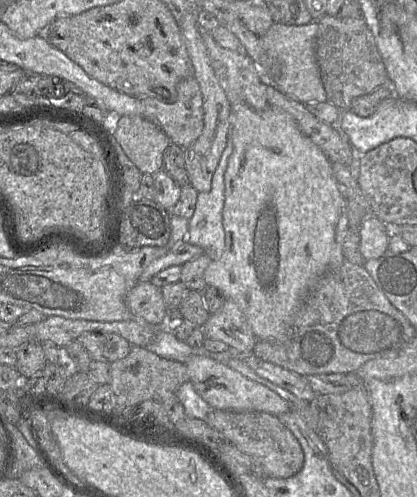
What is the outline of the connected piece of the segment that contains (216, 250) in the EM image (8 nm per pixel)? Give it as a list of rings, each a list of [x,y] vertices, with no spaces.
[[[229,130],[226,147],[212,177],[211,189],[207,192],[198,192],[195,211],[188,224],[186,242],[203,248],[212,258],[219,258],[225,249],[224,174],[232,151],[233,142]]]

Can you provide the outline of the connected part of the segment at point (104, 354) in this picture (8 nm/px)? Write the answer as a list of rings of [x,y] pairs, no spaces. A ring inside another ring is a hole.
[[[85,332],[78,341],[93,361],[112,363],[125,358],[132,345],[123,337],[110,332]]]

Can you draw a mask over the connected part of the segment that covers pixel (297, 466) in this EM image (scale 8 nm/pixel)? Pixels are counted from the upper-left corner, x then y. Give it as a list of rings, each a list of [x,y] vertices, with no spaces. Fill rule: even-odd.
[[[211,411],[206,423],[223,434],[240,451],[252,457],[256,475],[265,478],[289,478],[297,474],[304,464],[304,452],[293,433],[279,417],[266,412]]]

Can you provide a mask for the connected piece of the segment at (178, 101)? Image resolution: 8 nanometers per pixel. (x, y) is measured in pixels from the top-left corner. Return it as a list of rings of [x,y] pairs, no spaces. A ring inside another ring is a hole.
[[[194,76],[181,80],[177,86],[177,97],[168,103],[152,97],[136,97],[141,102],[141,116],[151,120],[170,138],[172,144],[182,148],[190,146],[201,134],[204,127],[203,97]]]

